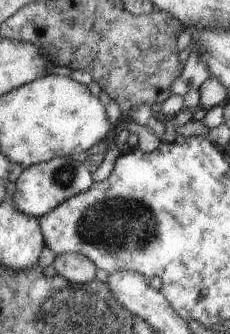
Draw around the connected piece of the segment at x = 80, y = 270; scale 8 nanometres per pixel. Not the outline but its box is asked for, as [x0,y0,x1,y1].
[54,253,96,284]

